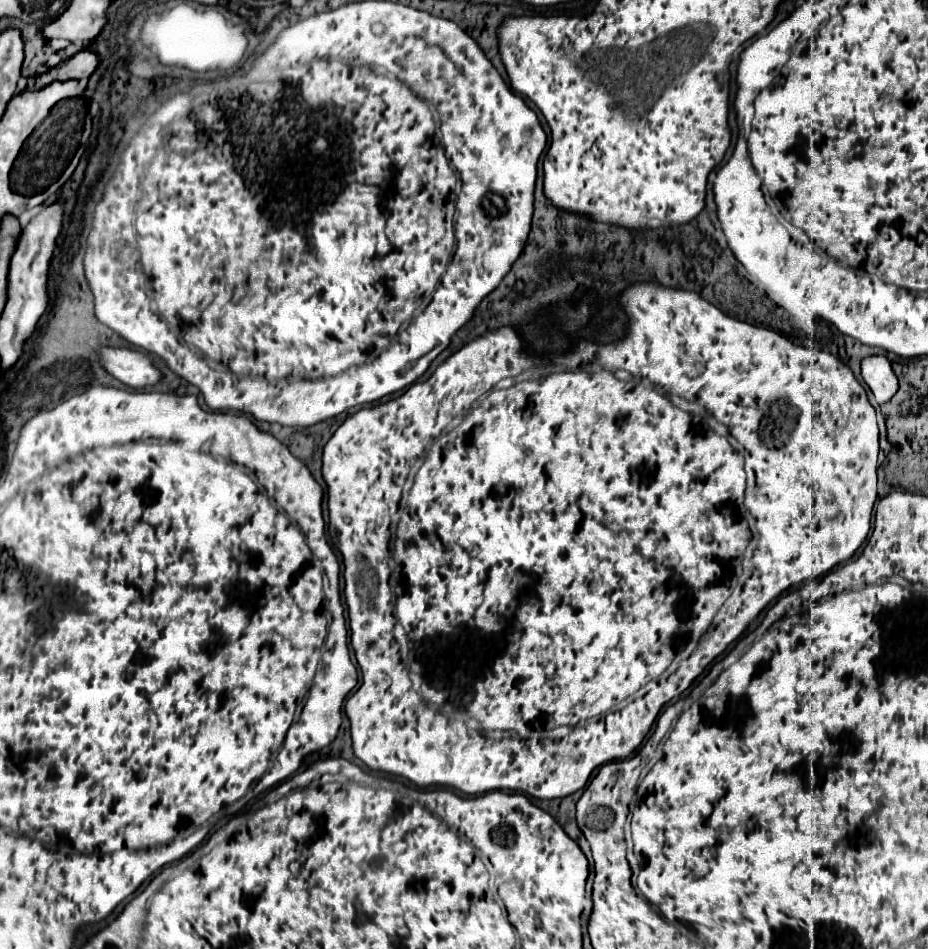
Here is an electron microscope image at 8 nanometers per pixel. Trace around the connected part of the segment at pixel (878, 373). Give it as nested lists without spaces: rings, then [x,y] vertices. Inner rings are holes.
[[[869,356],[861,362],[861,376],[865,380],[865,384],[871,388],[871,392],[875,394],[875,400],[879,404],[889,402],[899,384],[897,384],[897,376],[891,368],[891,362],[885,356]]]

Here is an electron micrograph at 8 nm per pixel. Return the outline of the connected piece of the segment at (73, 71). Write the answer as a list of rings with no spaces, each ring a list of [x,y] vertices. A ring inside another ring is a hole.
[[[81,50],[79,54],[75,54],[65,66],[59,64],[51,70],[47,70],[43,76],[37,76],[37,78],[29,78],[27,82],[27,88],[35,90],[35,88],[43,88],[45,84],[49,84],[51,80],[71,80],[71,78],[77,78],[77,80],[83,80],[83,78],[89,78],[101,64],[101,58],[93,52],[93,50]]]

